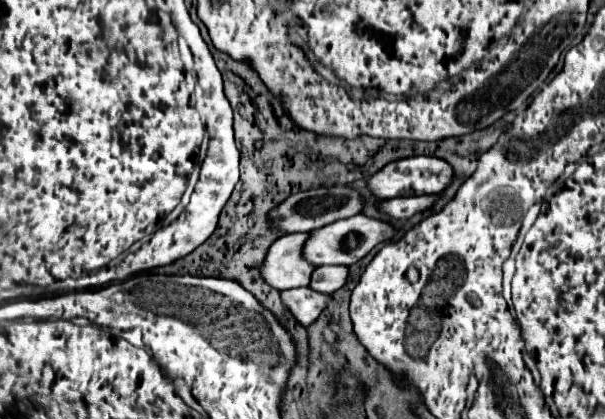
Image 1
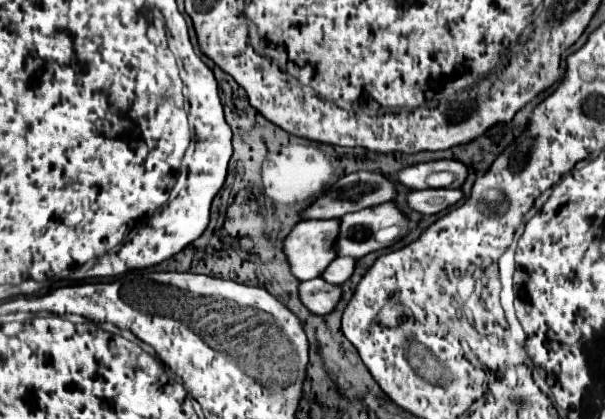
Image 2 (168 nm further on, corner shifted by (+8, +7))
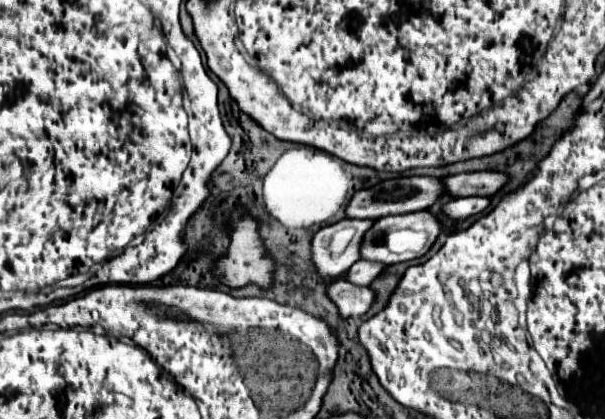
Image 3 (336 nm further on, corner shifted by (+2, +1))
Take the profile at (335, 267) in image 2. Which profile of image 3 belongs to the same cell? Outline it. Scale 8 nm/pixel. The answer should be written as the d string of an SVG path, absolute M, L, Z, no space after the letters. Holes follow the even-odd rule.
M361 259L361 261L357 261L357 263L349 269L347 279L349 279L351 283L357 283L357 285L371 285L371 281L377 279L385 267L387 267L387 265L381 265L381 263L377 263L377 261L365 261L365 259Z

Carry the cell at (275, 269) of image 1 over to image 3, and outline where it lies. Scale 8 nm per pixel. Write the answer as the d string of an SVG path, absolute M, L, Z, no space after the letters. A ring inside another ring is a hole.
M343 219L335 225L329 225L329 227L323 227L315 237L313 237L313 261L317 265L317 271L321 277L339 277L343 275L355 261L361 259L361 253L359 253L359 247L361 247L361 241L363 241L363 235L371 229L375 221L359 221L359 219ZM343 227L355 227L355 237L351 239L351 243L347 245L347 249L341 253L341 255L331 255L329 251L329 243L333 239L333 233L337 229L343 229Z

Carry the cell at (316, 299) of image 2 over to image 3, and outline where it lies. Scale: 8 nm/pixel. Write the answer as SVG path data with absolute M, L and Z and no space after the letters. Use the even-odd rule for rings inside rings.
M339 279L333 285L329 285L327 293L331 301L335 301L343 317L361 317L371 309L375 301L375 291L371 287L351 285L345 279Z

